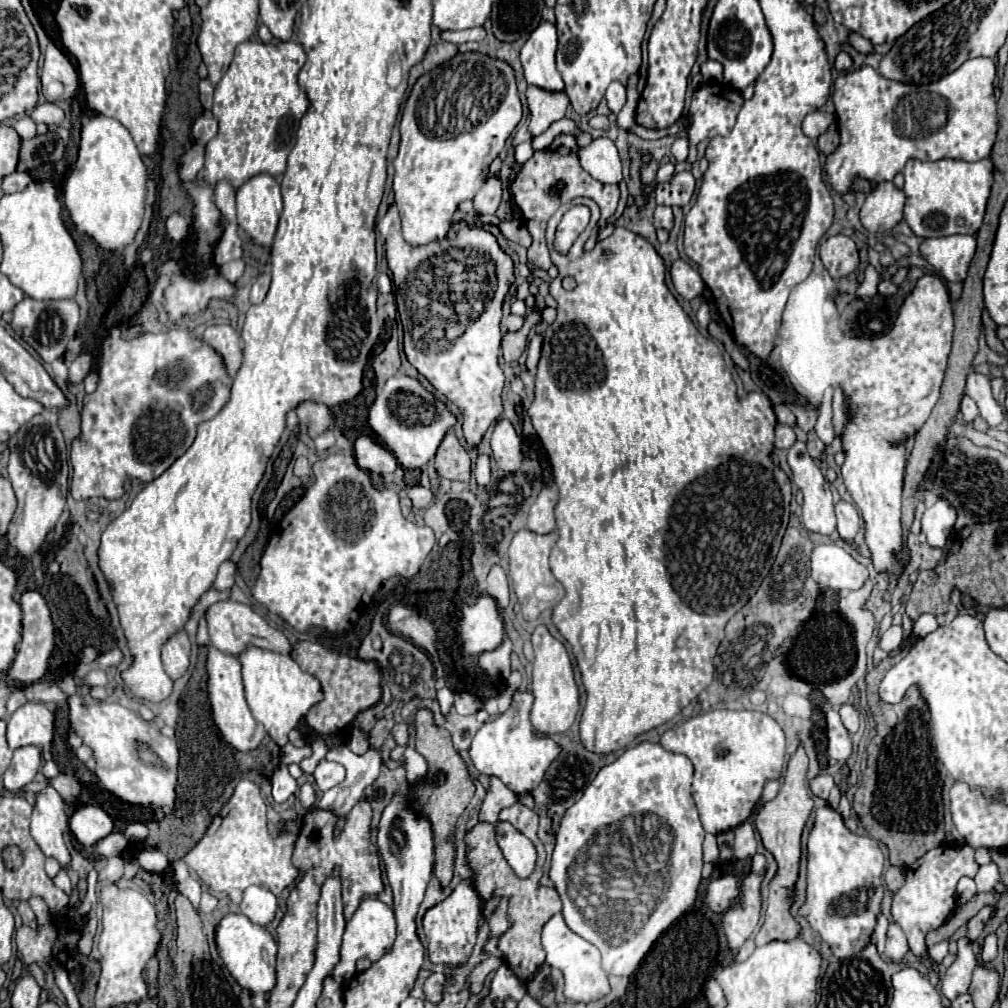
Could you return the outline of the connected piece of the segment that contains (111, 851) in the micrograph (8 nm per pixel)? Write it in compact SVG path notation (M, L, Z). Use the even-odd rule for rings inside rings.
M111 832L109 836L97 842L97 852L105 858L119 856L125 850L125 846L127 846L127 838L121 832Z

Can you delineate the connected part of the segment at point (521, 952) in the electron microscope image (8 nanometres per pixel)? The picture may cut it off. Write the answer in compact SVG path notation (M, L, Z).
M513 804L509 808L503 808L499 812L499 820L507 820L511 822L521 834L525 834L537 848L537 868L535 872L521 880L513 874L513 870L509 868L509 864L505 862L505 858L501 856L501 850L495 844L495 826L489 822L477 822L467 834L465 834L465 844L467 844L467 864L475 876L475 886L481 894L483 900L491 900L493 896L501 898L501 896L509 896L509 908L507 908L507 918L509 918L509 928L507 932L499 938L497 946L503 954L505 964L511 968L511 972L527 982L531 980L539 968L545 962L545 950L541 948L541 930L543 926L549 922L551 916L559 914L561 910L561 900L559 894L553 888L543 888L539 886L539 878L543 872L543 862L545 862L545 848L541 844L541 840L537 838L537 826L539 826L539 818L533 810L529 810L523 804Z

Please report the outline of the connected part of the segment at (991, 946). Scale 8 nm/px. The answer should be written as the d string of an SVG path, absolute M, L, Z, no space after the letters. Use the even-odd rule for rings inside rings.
M987 934L983 940L983 952L981 952L981 960L987 964L997 956L997 936L995 934Z

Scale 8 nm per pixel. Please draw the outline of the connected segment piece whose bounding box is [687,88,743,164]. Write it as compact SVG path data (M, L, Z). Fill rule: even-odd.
M701 88L693 94L691 100L691 124L687 130L687 137L691 150L687 161L691 164L697 161L697 144L705 138L727 136L733 126L739 108L743 106L743 96L737 90L723 88L719 94L709 92L709 88Z

